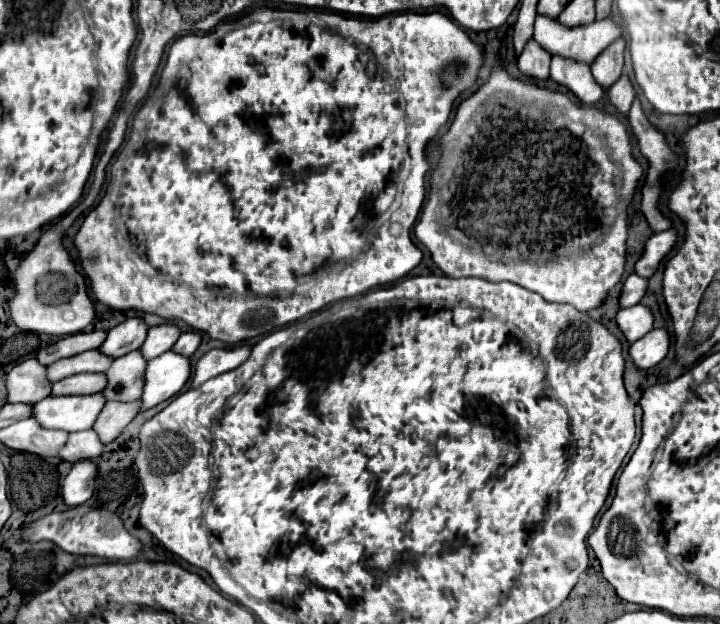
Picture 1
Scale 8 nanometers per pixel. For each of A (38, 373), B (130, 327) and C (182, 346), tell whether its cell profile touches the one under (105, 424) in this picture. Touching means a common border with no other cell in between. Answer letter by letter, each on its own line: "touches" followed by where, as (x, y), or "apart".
A: apart
B: apart
C: apart

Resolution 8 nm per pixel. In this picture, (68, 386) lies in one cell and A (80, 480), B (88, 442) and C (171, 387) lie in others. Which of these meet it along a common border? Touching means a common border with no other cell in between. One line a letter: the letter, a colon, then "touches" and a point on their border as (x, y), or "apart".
A: apart
B: apart
C: apart

